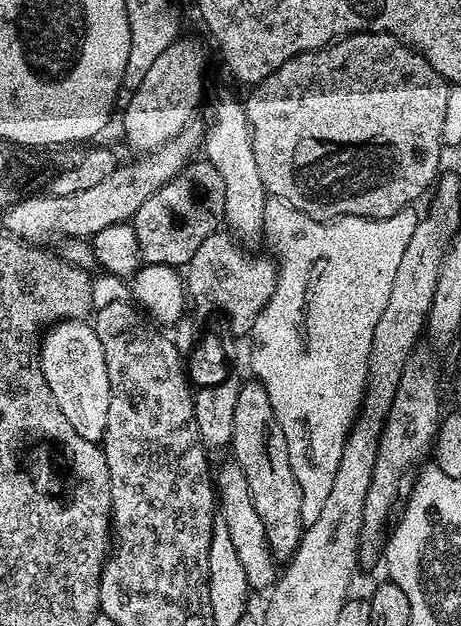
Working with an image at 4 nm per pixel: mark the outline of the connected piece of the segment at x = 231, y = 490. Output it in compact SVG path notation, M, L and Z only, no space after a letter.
M229 462L220 470L217 469L214 482L217 489L220 518L226 522L227 529L230 531L230 540L234 545L234 550L238 553L238 558L241 559L242 566L245 567L249 587L253 591L271 589L278 578L278 564L272 551L269 550L262 518L259 517L254 508L253 499L250 498L246 476L242 473L239 464Z

